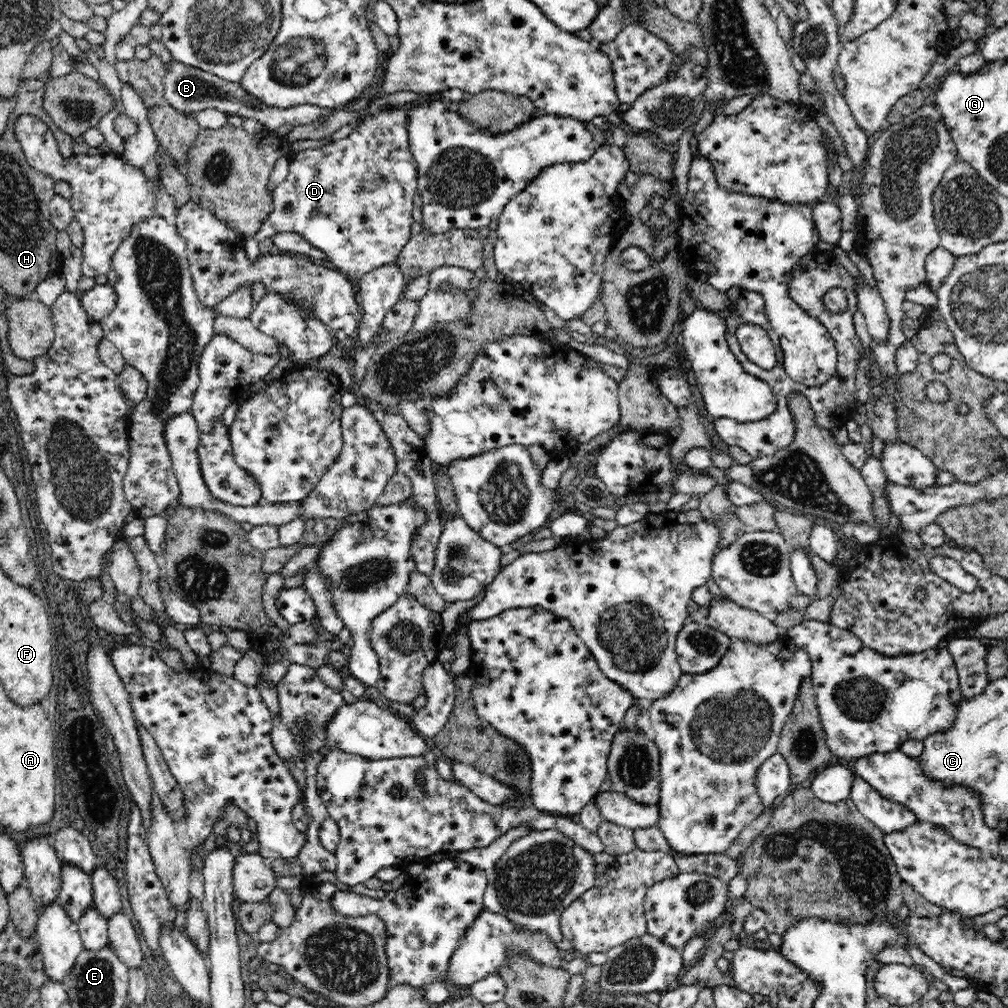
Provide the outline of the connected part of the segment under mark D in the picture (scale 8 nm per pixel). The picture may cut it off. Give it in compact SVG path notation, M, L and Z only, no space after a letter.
M400 105L366 118L346 138L289 156L286 180L272 192L273 211L254 236L258 246L265 246L265 239L276 234L298 234L314 248L326 252L332 266L353 282L379 266L394 262L411 237L412 202L418 182L417 164L409 150L407 122L407 110Z

